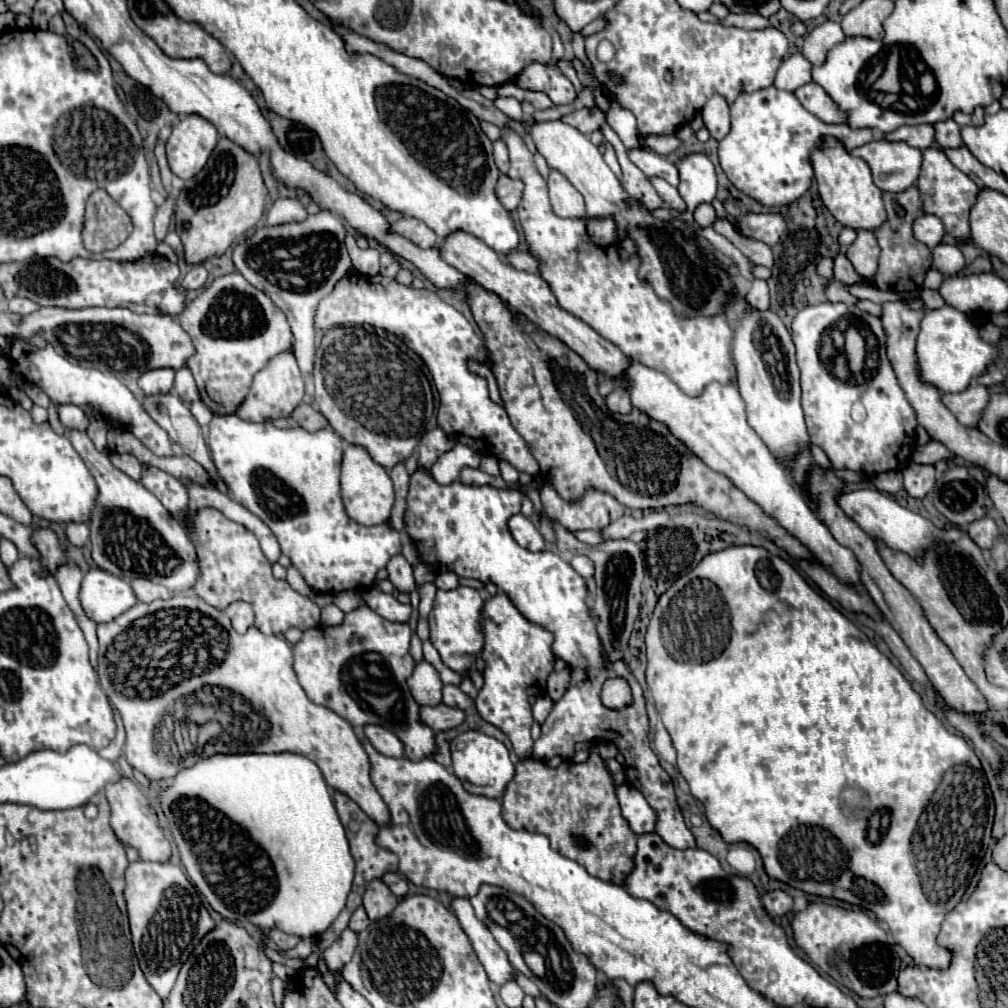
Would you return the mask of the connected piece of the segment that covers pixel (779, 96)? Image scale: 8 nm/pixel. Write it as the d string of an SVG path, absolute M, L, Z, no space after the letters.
M769 86L763 90L741 94L731 106L731 132L719 142L719 164L739 192L747 194L749 198L757 200L763 206L787 206L799 200L811 188L811 182L813 182L811 154L813 150L823 146L825 136L837 138L839 142L843 142L845 150L853 150L861 144L871 142L875 138L875 132L869 128L851 130L847 124L825 124L817 120L811 112L807 112L799 104L793 92L777 90L775 86Z

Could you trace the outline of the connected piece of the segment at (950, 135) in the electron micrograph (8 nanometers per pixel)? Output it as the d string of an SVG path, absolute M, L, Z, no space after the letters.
M951 118L943 120L941 124L933 124L933 128L937 132L935 140L941 148L959 148L959 146L963 146L961 136L959 136L959 126Z

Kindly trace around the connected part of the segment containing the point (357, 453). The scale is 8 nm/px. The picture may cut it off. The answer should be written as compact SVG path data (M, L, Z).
M345 444L343 462L341 462L341 496L345 504L345 512L351 520L361 526L377 526L385 524L391 514L391 506L395 500L393 484L383 466L371 460L371 456L361 446Z

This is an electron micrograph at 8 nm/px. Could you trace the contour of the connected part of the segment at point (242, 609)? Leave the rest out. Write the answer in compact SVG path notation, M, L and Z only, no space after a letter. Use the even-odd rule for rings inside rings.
M233 602L227 610L225 610L225 614L231 618L231 622L233 622L233 628L237 630L237 632L245 632L249 626L253 626L253 606L249 604L249 602Z

